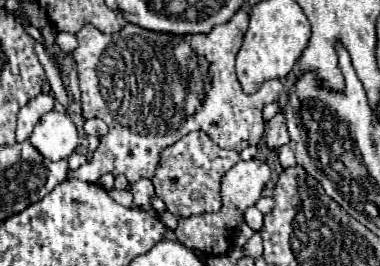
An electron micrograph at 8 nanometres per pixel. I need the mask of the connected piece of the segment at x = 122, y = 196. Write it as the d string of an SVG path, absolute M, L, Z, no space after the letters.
M108 190L108 194L122 206L126 208L132 208L134 202L132 202L132 192L130 190Z

